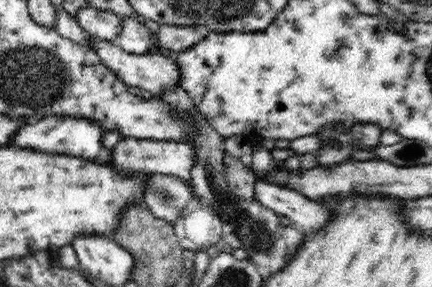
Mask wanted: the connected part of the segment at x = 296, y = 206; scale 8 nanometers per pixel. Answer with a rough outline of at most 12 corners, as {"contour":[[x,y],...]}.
{"contour":[[258,180],[256,200],[307,236],[326,226],[322,203]]}

